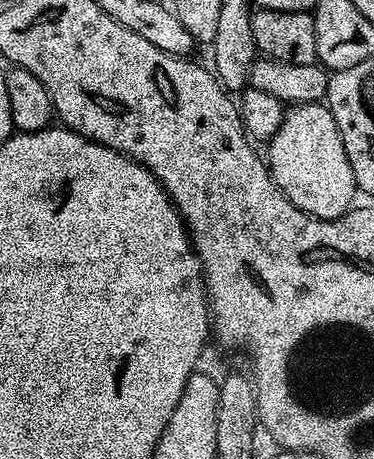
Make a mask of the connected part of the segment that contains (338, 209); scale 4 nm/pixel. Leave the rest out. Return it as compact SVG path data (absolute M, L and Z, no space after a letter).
M315 102L293 105L273 132L266 149L266 165L273 182L303 214L334 219L349 213L352 197L358 194L356 177L350 168L338 124L327 105Z

